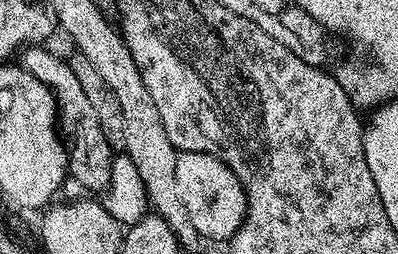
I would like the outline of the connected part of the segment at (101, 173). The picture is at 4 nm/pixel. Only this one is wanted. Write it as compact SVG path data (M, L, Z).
M31 44L26 47L23 54L22 69L28 70L35 79L46 86L55 95L57 107L57 122L62 133L75 134L69 142L69 153L67 155L67 168L70 177L76 178L87 190L102 192L111 183L111 160L113 157L112 139L101 128L101 120L89 96L81 89L81 80L77 80L77 72L73 72L70 61L58 58L49 52L43 44Z

